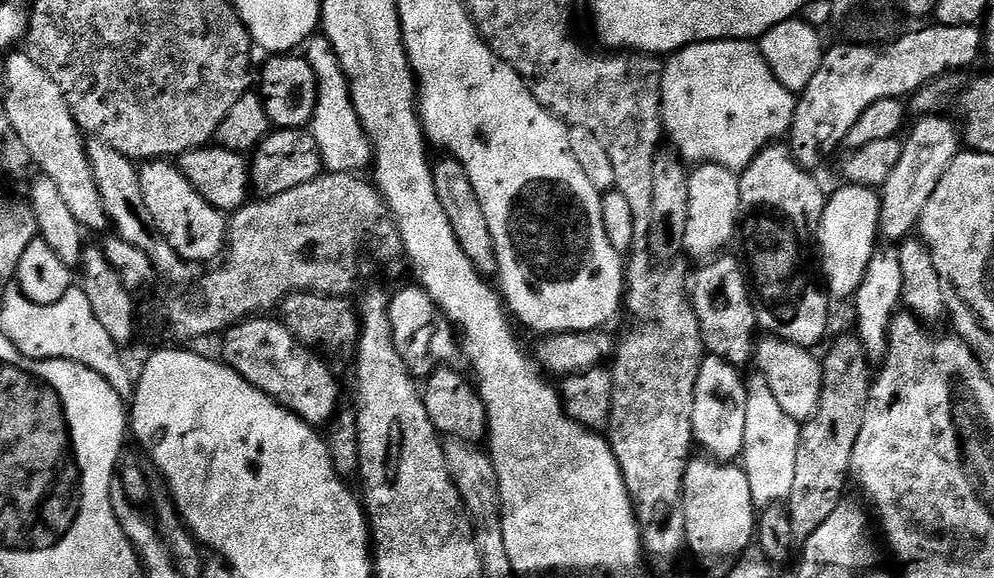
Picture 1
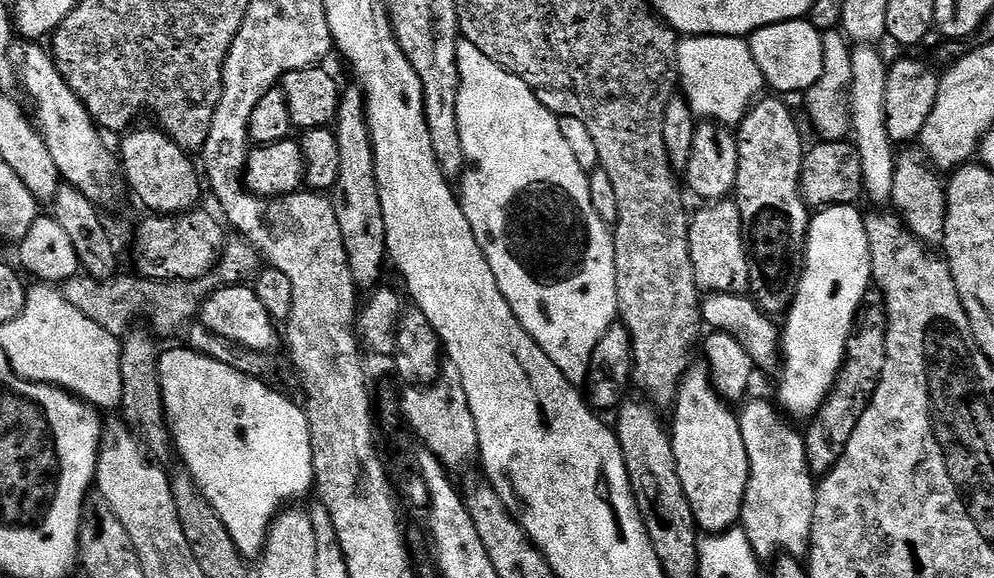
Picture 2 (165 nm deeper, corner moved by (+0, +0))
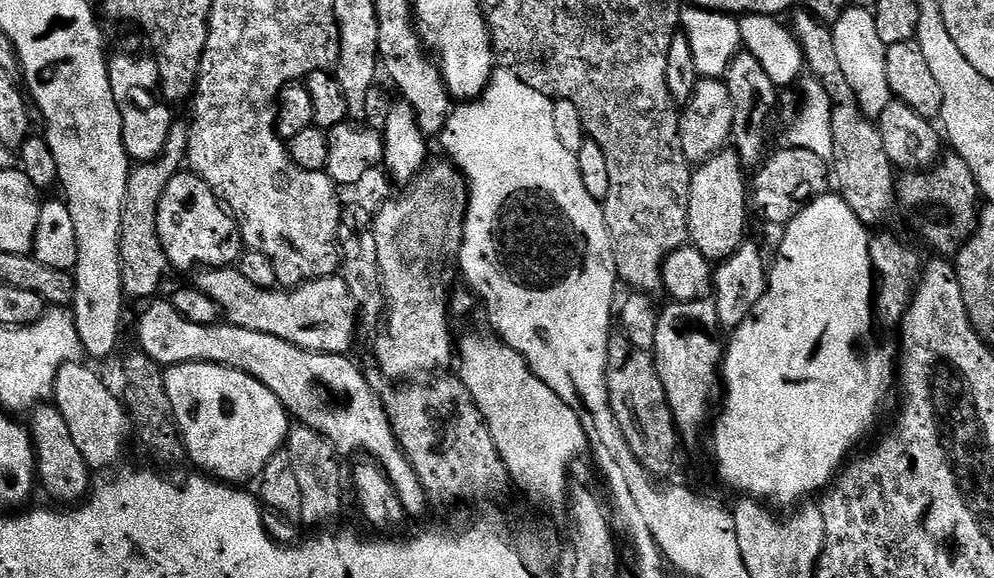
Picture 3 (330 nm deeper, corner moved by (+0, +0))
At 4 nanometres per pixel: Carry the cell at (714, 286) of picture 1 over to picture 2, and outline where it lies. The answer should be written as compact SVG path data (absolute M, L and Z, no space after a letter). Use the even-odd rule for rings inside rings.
M725 198L715 202L705 203L704 208L700 208L691 213L688 225L688 241L690 242L690 262L694 266L696 275L696 287L701 293L711 294L714 292L734 292L744 294L750 288L750 262L748 261L748 251L744 245L742 230L742 214L738 210L735 199Z

